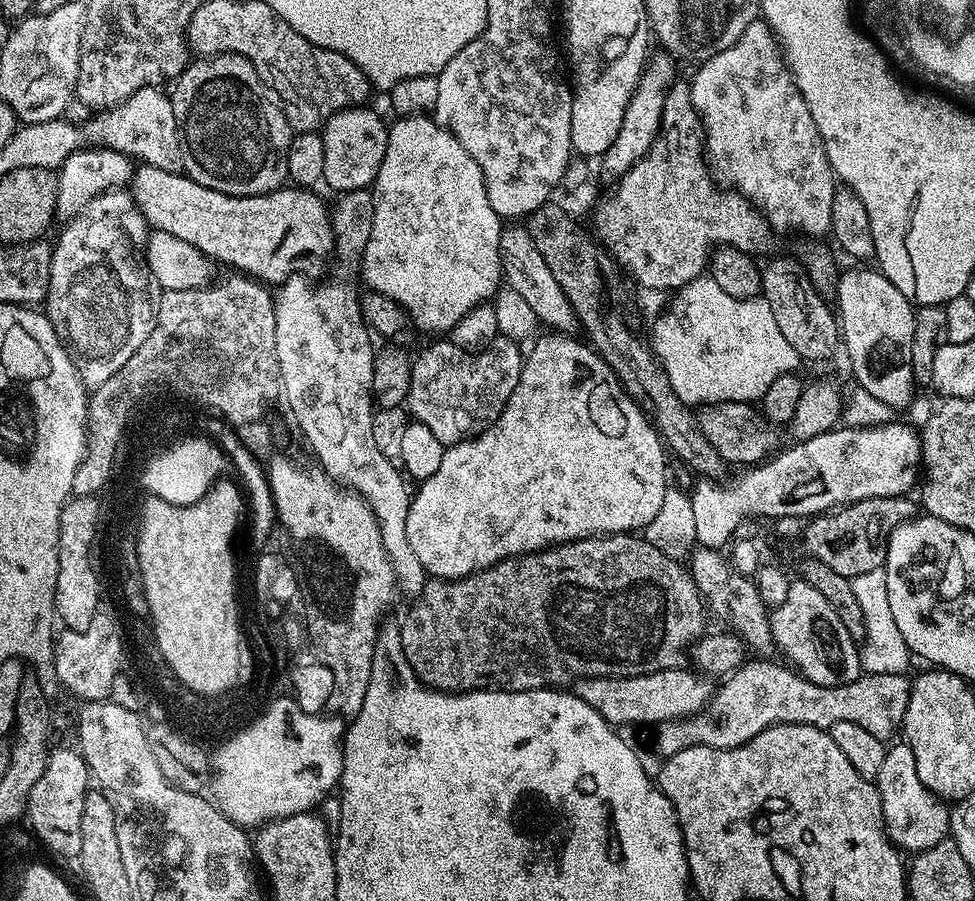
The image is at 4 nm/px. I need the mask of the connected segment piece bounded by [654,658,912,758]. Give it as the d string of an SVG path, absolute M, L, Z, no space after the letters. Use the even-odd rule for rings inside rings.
M775 659L750 660L741 663L721 683L725 684L715 689L716 720L709 714L701 714L655 725L654 748L661 757L673 756L678 750L699 744L711 748L737 748L775 724L805 724L830 730L838 722L858 722L862 730L870 730L874 738L885 742L901 731L912 693L912 680L907 675L862 674L854 682L846 682L846 686L818 686L801 676L799 671L775 664Z

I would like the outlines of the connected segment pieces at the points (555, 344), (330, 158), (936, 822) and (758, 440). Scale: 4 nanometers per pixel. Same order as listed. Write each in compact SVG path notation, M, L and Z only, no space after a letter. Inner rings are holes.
M572 334L548 335L550 336L542 337L529 352L527 349L520 381L518 386L514 386L514 394L510 394L500 417L476 436L445 447L438 470L434 470L430 478L419 481L415 489L410 510L406 514L406 538L410 541L410 550L418 554L418 562L422 562L429 577L437 580L460 580L511 556L540 552L553 544L565 544L568 540L581 540L586 536L632 534L637 530L644 530L662 509L662 500L670 487L670 480L668 464L664 461L666 445L661 440L660 433L652 427L652 421L620 384L614 370L610 370L608 363L583 339L575 340L576 336Z
M361 106L359 108L343 108L335 112L325 122L322 129L322 150L326 150L326 166L324 167L325 185L336 191L336 194L356 192L360 188L368 188L375 181L378 170L382 166L382 158L386 154L386 142L388 141L389 125L376 112L371 112L371 107Z
M907 742L899 743L893 743L885 751L882 758L884 772L878 770L876 776L884 776L884 792L880 794L884 807L884 829L888 831L889 838L897 848L905 853L915 854L924 852L949 835L950 808L924 785L922 778L918 778L918 766L911 746Z
M724 400L721 404L706 404L695 413L695 417L696 425L699 426L700 433L704 435L706 442L710 442L710 446L714 446L718 454L722 454L724 463L729 466L735 466L735 464L755 466L769 459L777 451L776 443L780 440L779 434L776 433L777 425L755 403L746 400Z

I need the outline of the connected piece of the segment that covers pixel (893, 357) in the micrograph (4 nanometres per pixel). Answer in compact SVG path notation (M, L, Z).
M852 266L849 272L841 271L834 293L834 304L838 309L838 319L842 333L843 351L848 351L848 360L852 363L852 372L856 375L856 384L864 388L878 402L890 406L893 410L904 410L909 407L913 397L917 395L918 385L911 366L911 346L914 339L915 311L913 301L908 300L887 278L883 272L864 268L868 266Z

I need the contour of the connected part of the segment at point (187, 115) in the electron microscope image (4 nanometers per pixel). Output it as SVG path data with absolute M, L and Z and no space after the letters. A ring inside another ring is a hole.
M224 52L221 56L196 58L176 77L170 99L174 118L180 131L180 143L187 155L197 164L190 172L192 179L207 188L231 196L257 196L285 187L288 180L286 158L294 130L286 122L279 103L266 91L254 66L245 56Z

